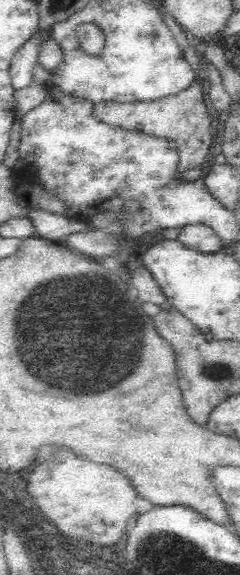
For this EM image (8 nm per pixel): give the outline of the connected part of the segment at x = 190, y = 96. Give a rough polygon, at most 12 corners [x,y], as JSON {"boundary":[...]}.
{"boundary":[[208,87],[96,103],[96,119],[174,139],[180,173],[212,147]]}

